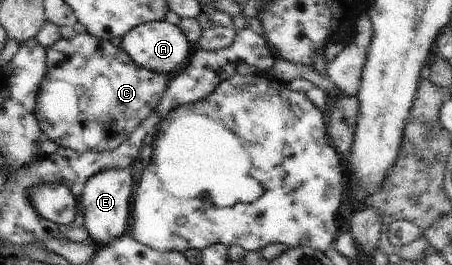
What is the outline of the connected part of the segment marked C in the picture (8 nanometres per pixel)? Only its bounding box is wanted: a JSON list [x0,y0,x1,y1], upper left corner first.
[35,33,170,153]

